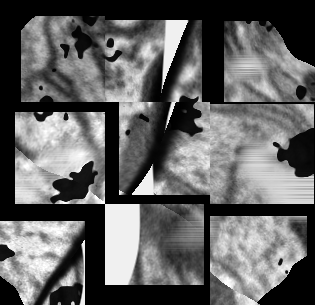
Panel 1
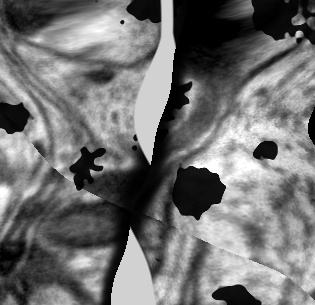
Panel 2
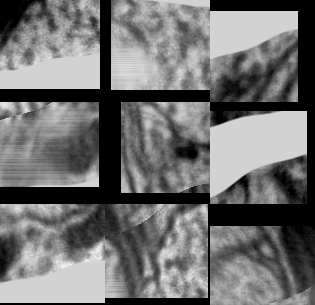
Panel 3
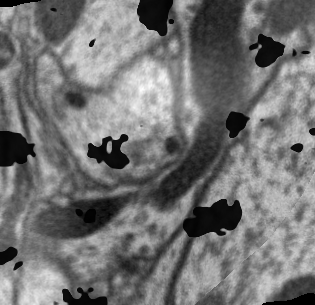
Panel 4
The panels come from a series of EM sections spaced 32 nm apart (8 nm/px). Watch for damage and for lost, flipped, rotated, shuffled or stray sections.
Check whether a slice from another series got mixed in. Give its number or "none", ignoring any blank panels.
none

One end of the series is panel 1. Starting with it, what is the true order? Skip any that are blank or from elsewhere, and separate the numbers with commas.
1, 2, 4, 3

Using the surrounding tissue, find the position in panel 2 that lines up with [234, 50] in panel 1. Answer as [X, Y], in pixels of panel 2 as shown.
[51, 187]

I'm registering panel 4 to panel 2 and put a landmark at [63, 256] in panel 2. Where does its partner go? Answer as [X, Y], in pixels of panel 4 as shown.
[50, 246]

